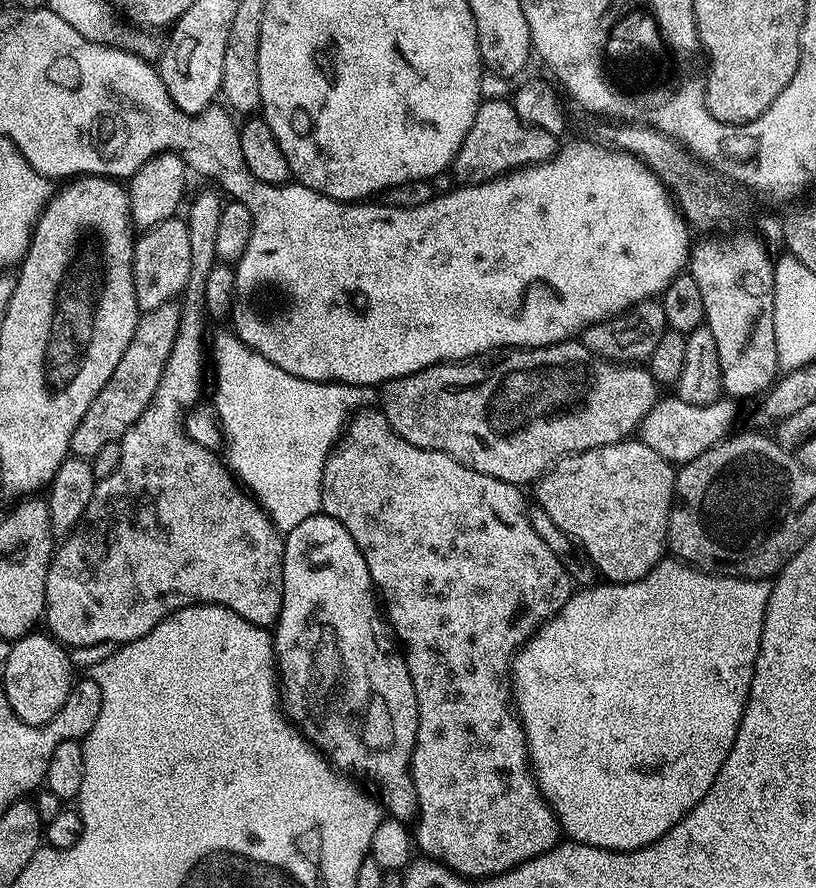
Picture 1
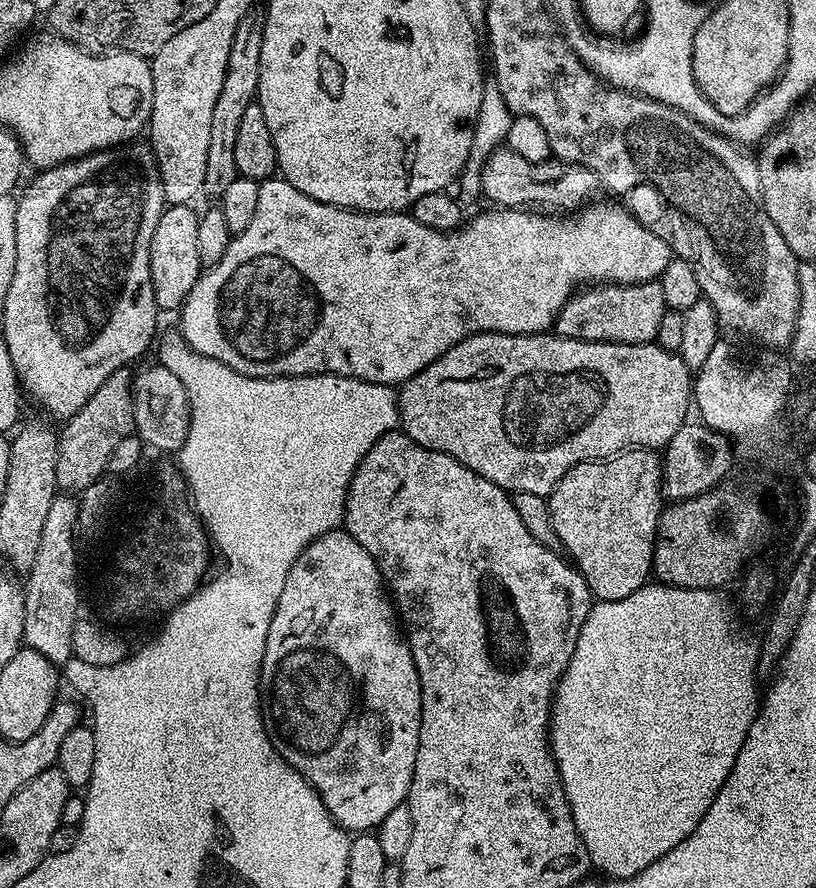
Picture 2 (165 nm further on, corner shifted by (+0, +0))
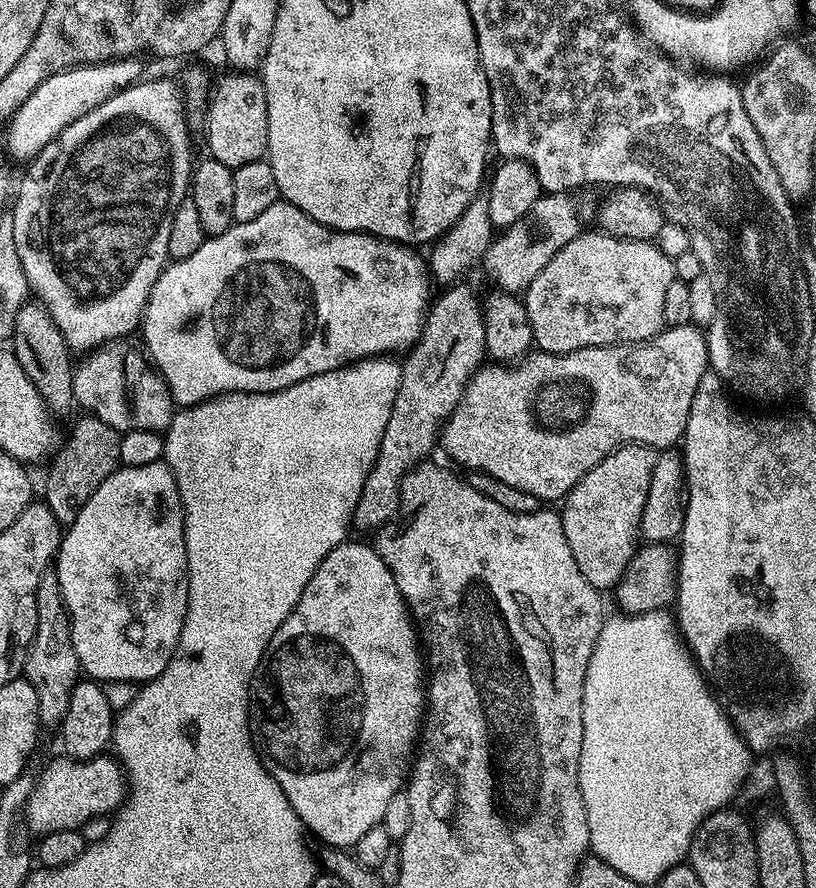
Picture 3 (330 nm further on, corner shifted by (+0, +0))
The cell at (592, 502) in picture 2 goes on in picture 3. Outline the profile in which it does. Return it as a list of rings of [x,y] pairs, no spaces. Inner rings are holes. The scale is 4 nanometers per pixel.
[[[626,444],[611,452],[568,491],[560,521],[582,578],[601,590],[615,589],[638,547],[642,506],[650,490],[658,452],[646,444]]]

